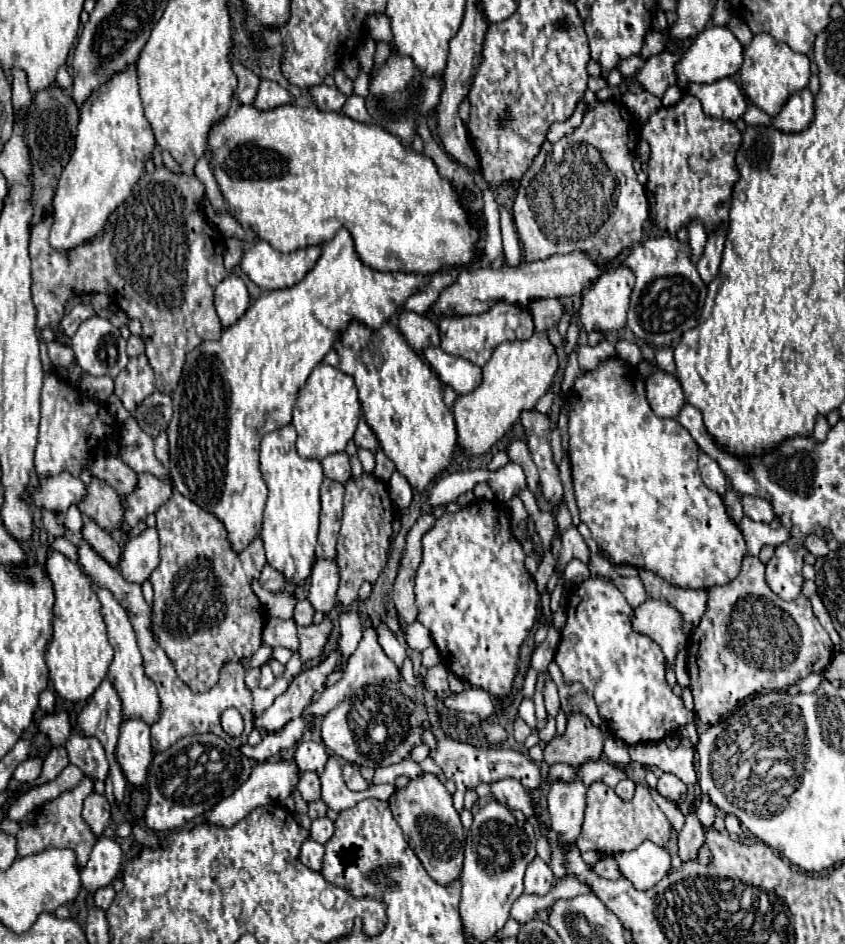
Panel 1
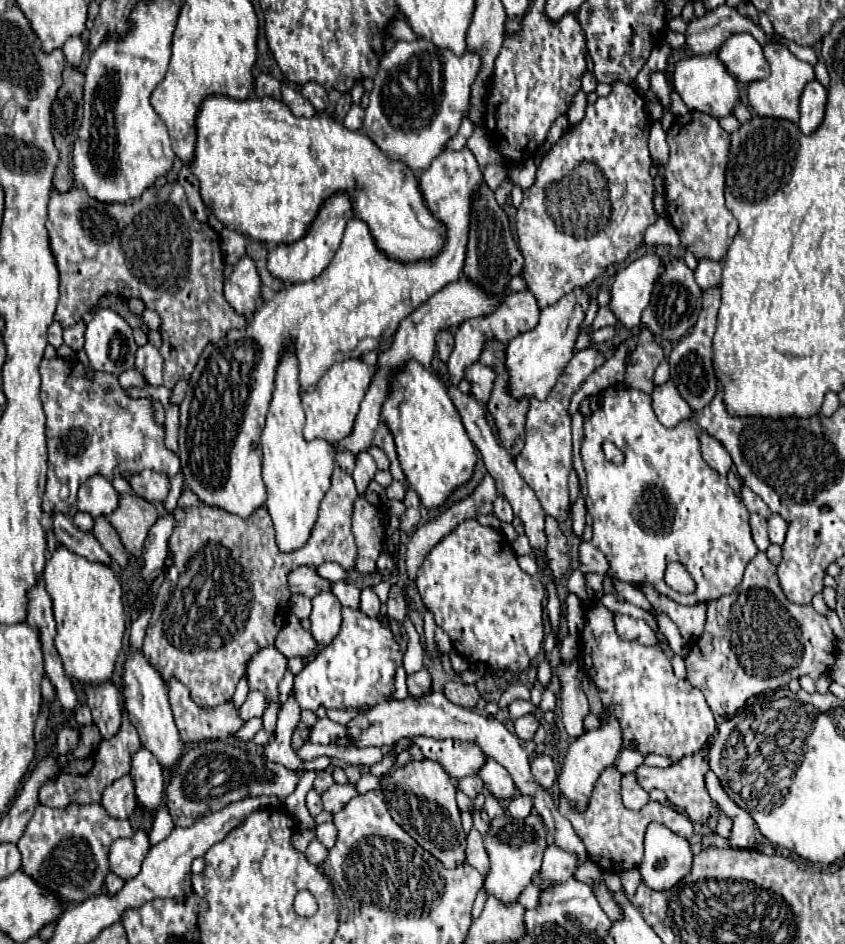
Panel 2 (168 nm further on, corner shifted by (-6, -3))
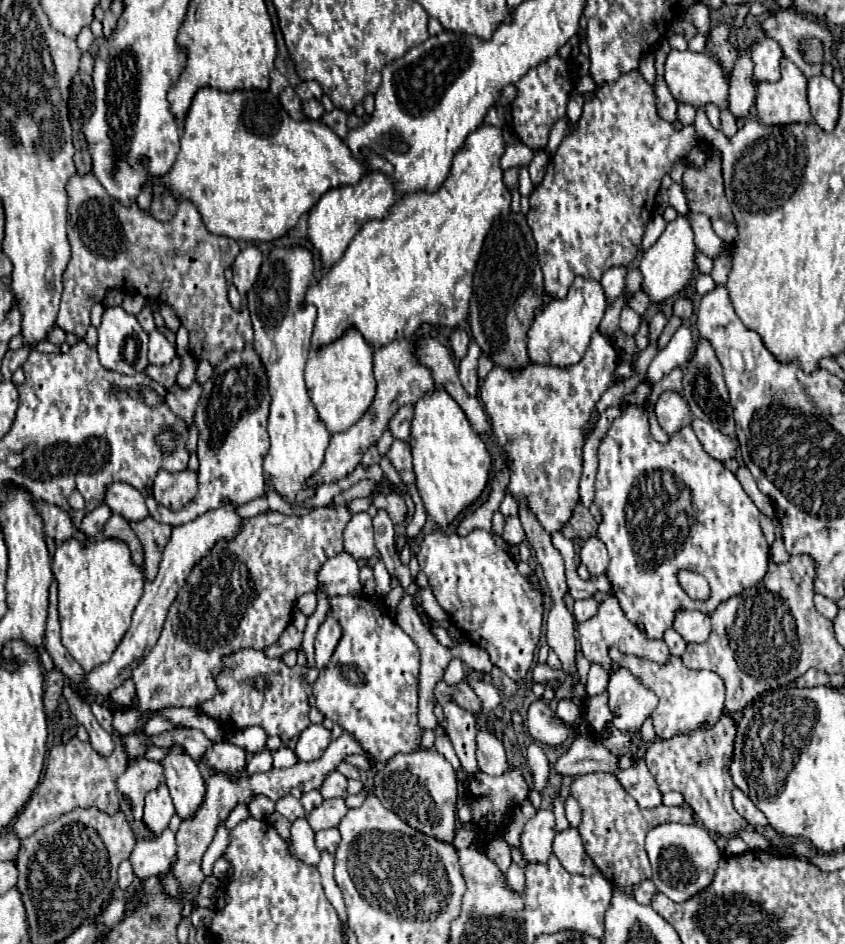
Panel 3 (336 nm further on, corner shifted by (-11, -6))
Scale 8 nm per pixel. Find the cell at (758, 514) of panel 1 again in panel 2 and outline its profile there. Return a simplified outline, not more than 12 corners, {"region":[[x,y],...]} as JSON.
{"region":[[745,485],[741,489],[743,503],[749,513],[765,519],[773,515],[767,503]]}

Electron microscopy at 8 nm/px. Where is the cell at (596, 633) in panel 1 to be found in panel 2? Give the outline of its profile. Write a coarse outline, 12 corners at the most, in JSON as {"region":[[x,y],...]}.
{"region":[[585,611],[579,661],[637,751],[681,759],[717,727],[661,647]]}

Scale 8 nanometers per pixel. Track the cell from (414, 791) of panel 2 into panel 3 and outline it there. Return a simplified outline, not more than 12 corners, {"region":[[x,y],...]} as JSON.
{"region":[[398,752],[374,794],[412,828],[454,840],[456,772]]}

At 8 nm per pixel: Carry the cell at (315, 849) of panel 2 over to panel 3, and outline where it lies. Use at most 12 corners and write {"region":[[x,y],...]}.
{"region":[[306,818],[292,822],[288,850],[316,866],[320,852]]}

